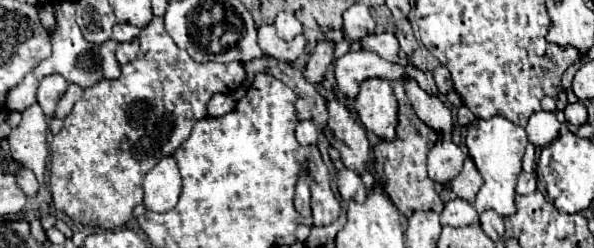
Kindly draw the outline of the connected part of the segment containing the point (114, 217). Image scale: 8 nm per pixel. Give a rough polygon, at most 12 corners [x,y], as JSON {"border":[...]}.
{"border":[[155,16],[51,140],[49,190],[113,230],[143,178],[245,80]]}

